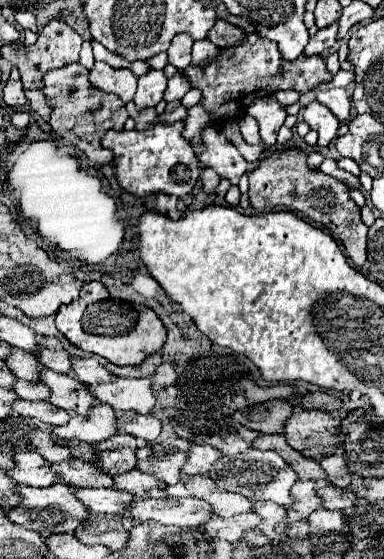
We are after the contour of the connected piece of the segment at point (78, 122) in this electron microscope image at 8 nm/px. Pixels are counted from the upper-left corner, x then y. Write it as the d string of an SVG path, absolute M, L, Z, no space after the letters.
M71 63L61 69L49 71L43 77L43 93L51 107L51 129L63 139L71 141L79 151L83 151L89 161L97 165L109 165L113 161L113 153L109 149L103 149L101 137L109 129L123 129L125 121L129 119L121 97L93 87L89 81L89 71L81 63Z

